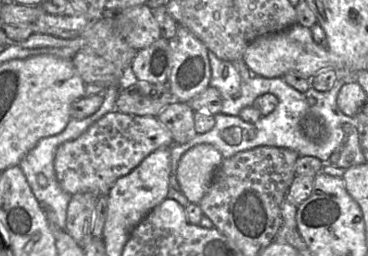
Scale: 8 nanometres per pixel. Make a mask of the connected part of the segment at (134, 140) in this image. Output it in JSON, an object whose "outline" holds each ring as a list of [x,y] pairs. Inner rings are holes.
{"outline":[[[118,111],[101,117],[77,139],[60,145],[54,169],[61,188],[74,196],[84,192],[108,194],[114,183],[157,149],[174,145],[172,133],[157,117],[138,116]]]}

